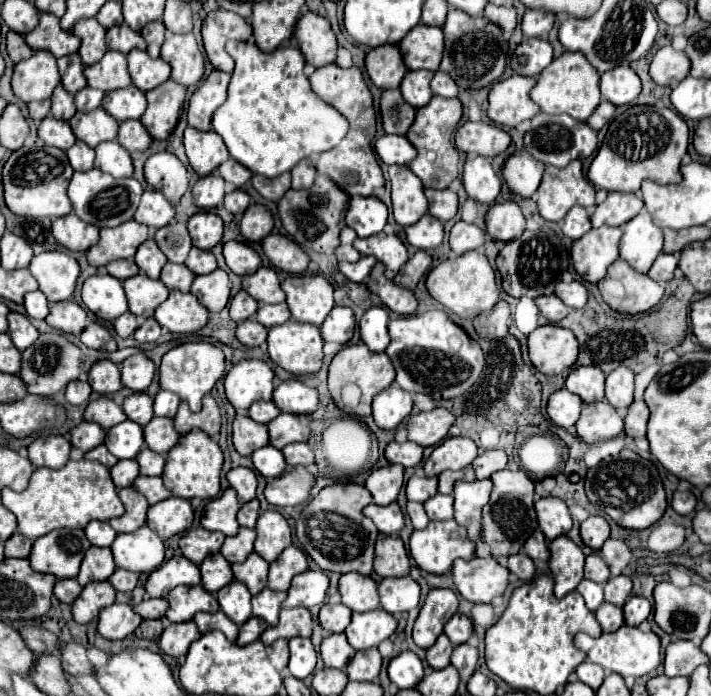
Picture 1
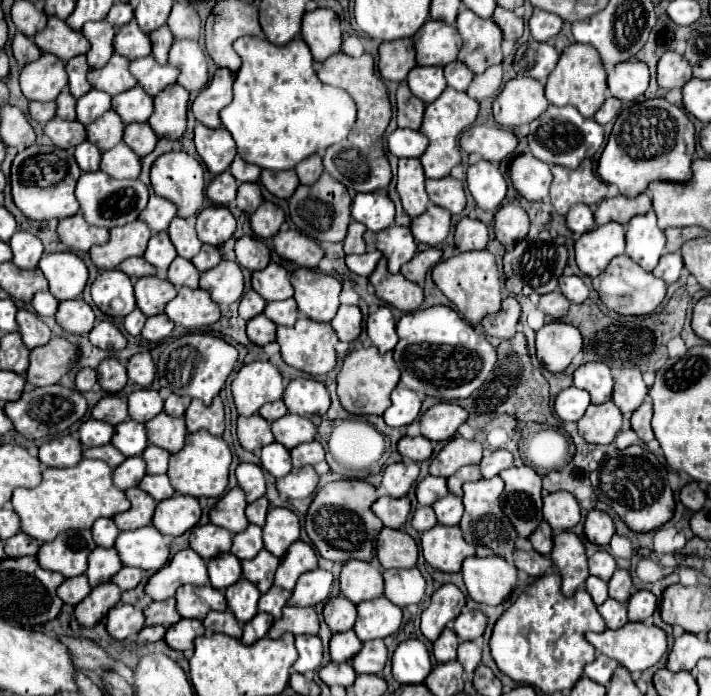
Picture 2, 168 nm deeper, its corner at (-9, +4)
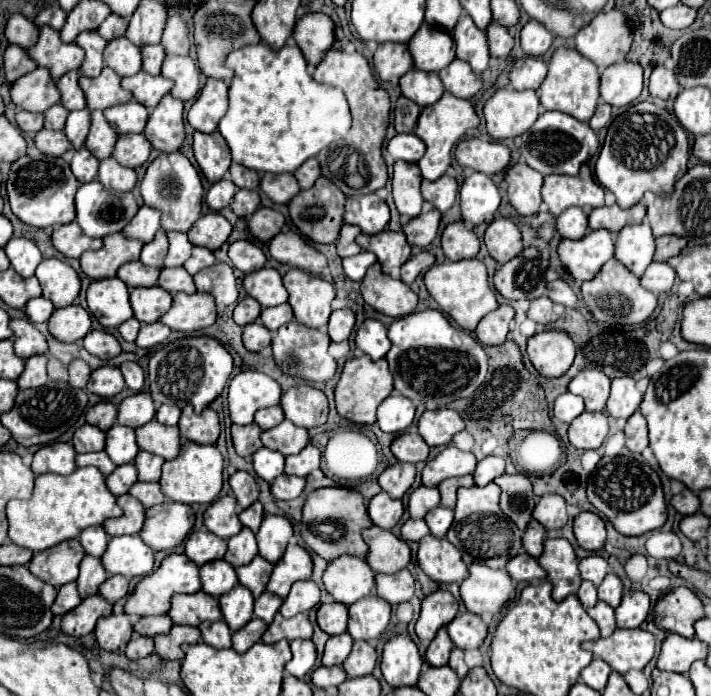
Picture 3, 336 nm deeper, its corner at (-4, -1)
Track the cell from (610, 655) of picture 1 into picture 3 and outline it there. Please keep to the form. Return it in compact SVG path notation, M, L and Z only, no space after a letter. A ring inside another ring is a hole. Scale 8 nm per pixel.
M615 629L611 637L585 641L583 647L601 657L613 671L625 675L631 669L643 669L655 653L655 637L643 629Z

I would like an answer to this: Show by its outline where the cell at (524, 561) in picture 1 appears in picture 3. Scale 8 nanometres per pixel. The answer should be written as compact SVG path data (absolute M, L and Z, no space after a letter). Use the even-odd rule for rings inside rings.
M521 553L517 557L513 557L507 563L507 573L511 575L511 579L515 581L537 581L543 579L547 573L541 569L541 565L537 563L537 559L533 559L527 553Z

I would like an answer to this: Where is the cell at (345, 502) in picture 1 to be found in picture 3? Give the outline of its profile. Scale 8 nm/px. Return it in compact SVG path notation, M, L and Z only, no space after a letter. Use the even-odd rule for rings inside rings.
M325 487L309 493L303 505L303 521L301 521L301 537L305 543L321 555L325 561L337 559L341 555L355 555L365 559L367 545L361 537L365 527L371 527L371 519L367 515L367 505L355 489L349 487Z

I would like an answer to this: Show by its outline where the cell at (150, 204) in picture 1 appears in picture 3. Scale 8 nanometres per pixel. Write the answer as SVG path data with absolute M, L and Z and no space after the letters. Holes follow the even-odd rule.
M143 205L137 211L137 215L127 223L123 235L127 239L139 239L143 243L149 243L149 241L153 241L155 233L161 229L159 217L161 217L161 213L157 209L151 209L151 207Z

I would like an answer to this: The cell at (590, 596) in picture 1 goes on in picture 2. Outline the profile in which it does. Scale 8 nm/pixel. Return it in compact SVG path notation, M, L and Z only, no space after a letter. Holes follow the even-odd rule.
M588 576L586 590L590 592L590 596L596 604L602 604L604 600L608 600L608 584L604 580L600 580L598 576Z

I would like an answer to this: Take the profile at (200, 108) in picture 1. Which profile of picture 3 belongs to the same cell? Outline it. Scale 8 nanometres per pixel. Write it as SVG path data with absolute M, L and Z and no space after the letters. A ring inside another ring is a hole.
M207 79L197 101L191 105L187 113L187 121L193 129L201 133L213 133L225 113L227 113L227 83Z

